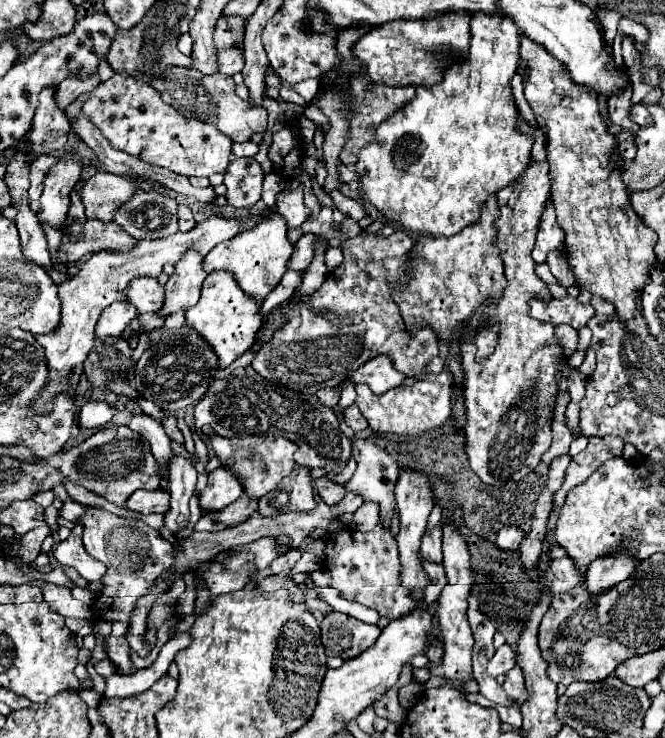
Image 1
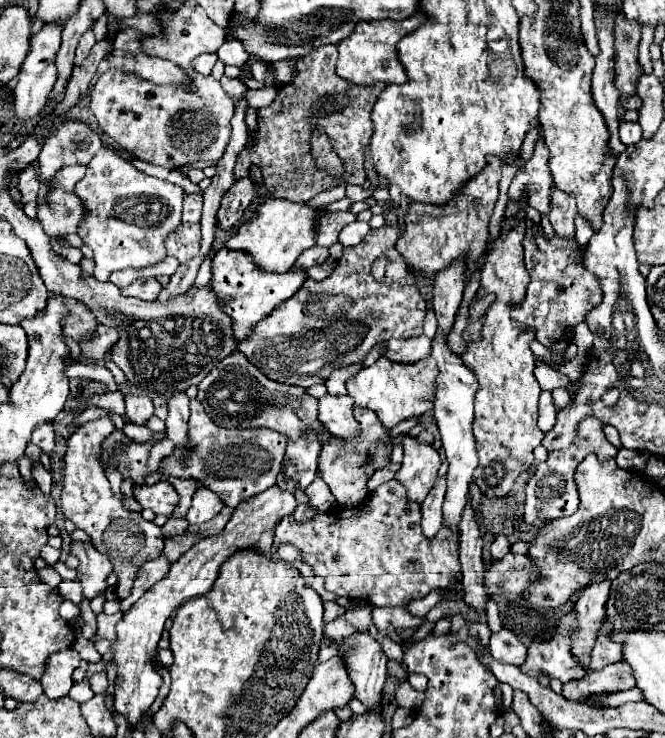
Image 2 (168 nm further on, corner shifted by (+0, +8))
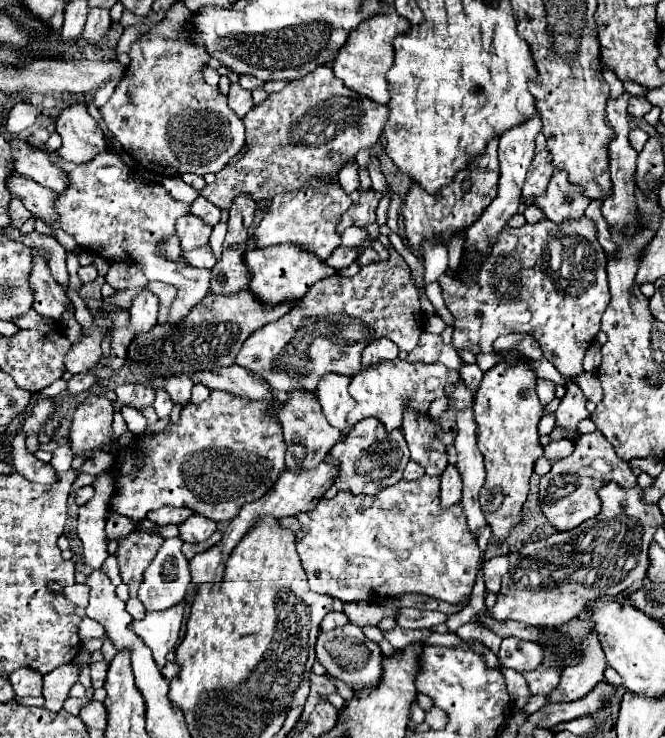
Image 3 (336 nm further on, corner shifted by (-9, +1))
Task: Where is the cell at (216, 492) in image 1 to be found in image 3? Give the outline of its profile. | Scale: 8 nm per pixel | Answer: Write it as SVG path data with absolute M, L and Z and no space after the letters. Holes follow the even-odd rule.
M194 513L190 519L186 519L182 525L180 525L180 537L186 541L186 543L200 543L200 541L206 541L212 533L216 531L216 523L208 517L202 517L198 513Z

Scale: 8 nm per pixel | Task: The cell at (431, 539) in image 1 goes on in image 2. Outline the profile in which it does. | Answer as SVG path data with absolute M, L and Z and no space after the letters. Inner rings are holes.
M437 478L437 482L433 482L433 490L429 490L425 502L421 502L421 510L423 510L421 526L427 538L433 538L433 534L437 534L441 528L441 522L443 522L441 506L443 506L445 490L447 490L445 478Z

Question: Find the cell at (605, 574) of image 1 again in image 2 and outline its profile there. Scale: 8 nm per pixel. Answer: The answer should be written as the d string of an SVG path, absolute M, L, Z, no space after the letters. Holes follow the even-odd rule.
M595 582L583 588L575 602L577 628L575 634L571 634L571 652L573 658L577 658L579 666L589 668L591 650L605 620L607 598L609 598L609 582L599 582L599 584Z

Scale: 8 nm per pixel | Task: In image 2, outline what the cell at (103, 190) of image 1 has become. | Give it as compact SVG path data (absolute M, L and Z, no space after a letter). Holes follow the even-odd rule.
M63 166L55 176L53 176L53 186L63 188L67 192L73 192L75 184L83 178L85 166Z

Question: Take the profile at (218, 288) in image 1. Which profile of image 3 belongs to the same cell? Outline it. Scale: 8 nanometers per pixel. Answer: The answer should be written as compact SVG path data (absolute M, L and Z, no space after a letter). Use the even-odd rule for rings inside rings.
M276 245L272 249L248 251L244 255L244 265L250 273L248 291L256 295L264 307L278 307L282 303L300 301L316 281L336 273L336 269L328 267L324 261L318 261L318 257L310 257L310 253L294 249L294 245Z

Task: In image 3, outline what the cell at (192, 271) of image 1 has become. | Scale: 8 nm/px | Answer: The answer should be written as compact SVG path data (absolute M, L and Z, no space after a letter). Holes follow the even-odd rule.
M192 213L182 217L182 221L178 221L178 225L176 225L176 237L180 239L184 253L208 245L210 233L212 233L212 227L206 225L200 217L196 217Z

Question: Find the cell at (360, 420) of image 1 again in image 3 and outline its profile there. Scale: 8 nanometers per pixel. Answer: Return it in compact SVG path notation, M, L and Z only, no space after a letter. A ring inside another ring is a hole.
M370 417L358 421L350 433L330 449L330 455L338 459L338 475L334 477L334 487L352 495L378 495L382 489L398 483L406 463L410 461L410 453L404 437L402 451L392 451L392 447L396 447L394 433L388 433L382 421Z

